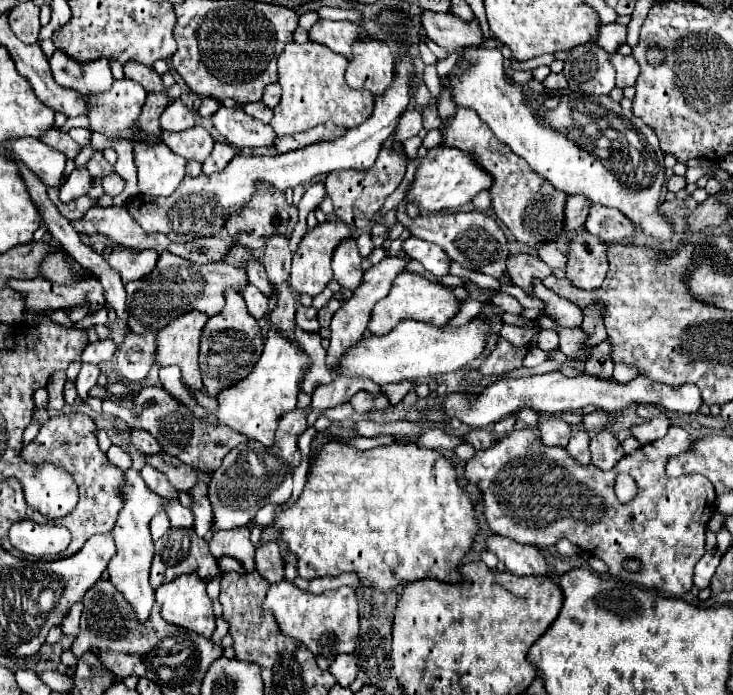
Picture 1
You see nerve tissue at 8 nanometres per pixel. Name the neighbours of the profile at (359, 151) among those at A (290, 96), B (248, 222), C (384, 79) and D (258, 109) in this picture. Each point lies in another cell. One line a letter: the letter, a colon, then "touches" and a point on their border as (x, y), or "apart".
A: touches (367, 117)
B: touches (250, 200)
C: touches (389, 83)
D: apart

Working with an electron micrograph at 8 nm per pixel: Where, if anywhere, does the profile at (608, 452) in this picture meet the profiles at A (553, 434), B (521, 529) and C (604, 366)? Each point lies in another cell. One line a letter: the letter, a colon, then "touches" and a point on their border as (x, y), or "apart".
A: apart
B: touches (611, 469)
C: apart

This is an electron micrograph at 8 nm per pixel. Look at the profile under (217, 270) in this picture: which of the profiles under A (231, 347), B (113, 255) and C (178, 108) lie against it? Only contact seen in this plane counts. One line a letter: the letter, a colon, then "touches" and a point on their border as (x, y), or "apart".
A: touches (224, 301)
B: touches (146, 274)
C: apart

